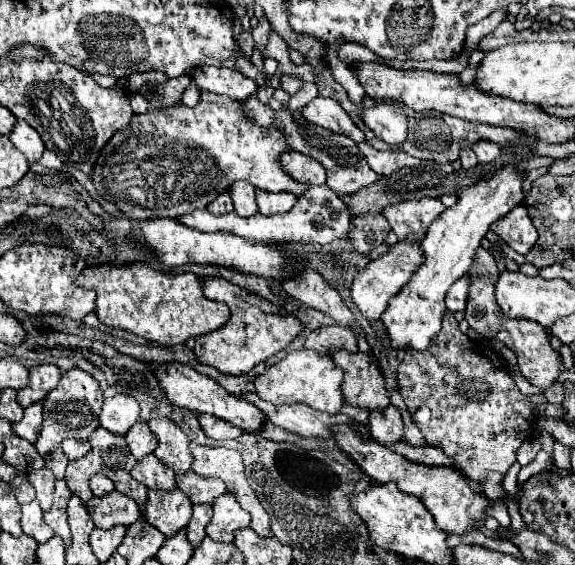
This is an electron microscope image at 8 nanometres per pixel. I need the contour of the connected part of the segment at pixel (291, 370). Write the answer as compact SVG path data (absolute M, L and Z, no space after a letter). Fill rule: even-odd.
M300 349L300 351L290 351L282 361L274 363L272 367L266 369L266 373L258 375L254 379L254 387L256 393L280 393L276 389L282 389L282 403L274 403L274 405L294 405L294 403L304 403L316 411L322 413L338 413L342 407L342 391L340 391L340 383L342 383L342 369L338 369L330 355L322 355L318 351L308 351L308 349Z

